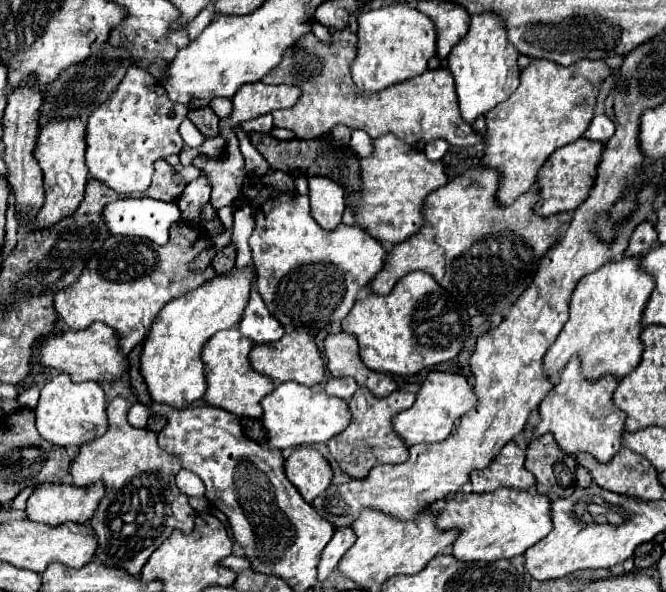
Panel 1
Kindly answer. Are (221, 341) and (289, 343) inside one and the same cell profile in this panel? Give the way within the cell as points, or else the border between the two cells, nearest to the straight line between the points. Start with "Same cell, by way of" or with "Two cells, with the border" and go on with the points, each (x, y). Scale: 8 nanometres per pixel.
Two cells, with the border (255, 345), (248, 356), (250, 366), (256, 372), (270, 378), (275, 385)

